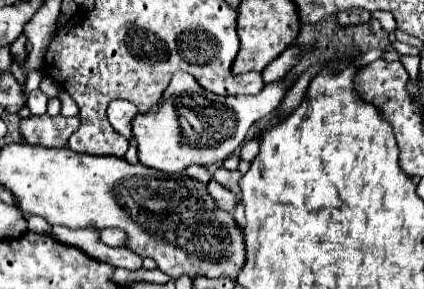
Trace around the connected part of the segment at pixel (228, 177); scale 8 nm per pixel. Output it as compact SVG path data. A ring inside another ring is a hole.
M223 166L213 172L213 178L215 178L221 186L229 188L233 194L239 194L239 186L237 186L237 184L239 184L241 176L243 176L243 174L241 174L239 170L225 170Z

